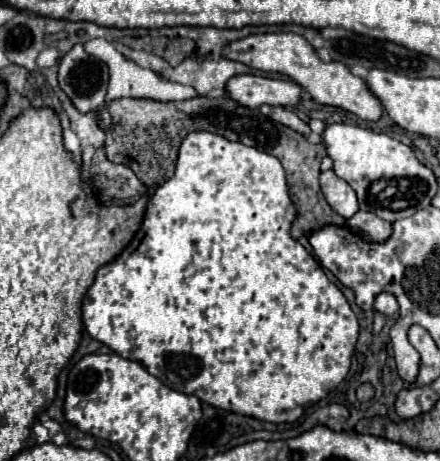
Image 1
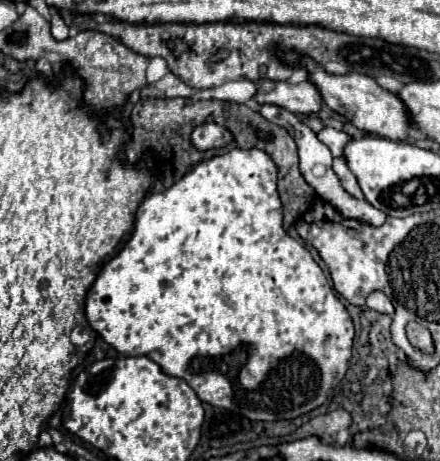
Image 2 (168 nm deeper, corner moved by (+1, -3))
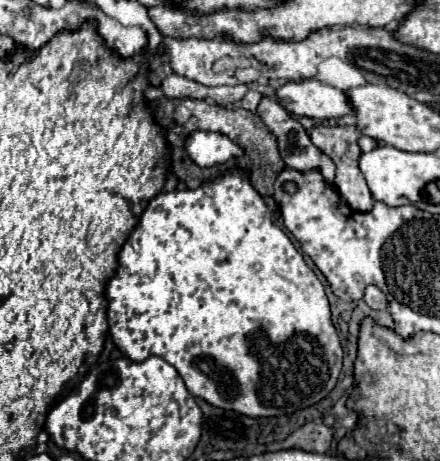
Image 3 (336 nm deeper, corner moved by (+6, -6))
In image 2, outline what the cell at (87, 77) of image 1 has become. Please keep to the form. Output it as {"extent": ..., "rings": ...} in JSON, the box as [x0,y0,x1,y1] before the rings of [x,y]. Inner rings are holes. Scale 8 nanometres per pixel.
{"extent":[49,7,69,41],"rings":[[[49,7],[49,15],[51,15],[51,33],[53,33],[53,37],[59,39],[59,41],[65,39],[65,37],[69,37],[69,27],[65,25],[65,21],[59,15],[57,7]]]}

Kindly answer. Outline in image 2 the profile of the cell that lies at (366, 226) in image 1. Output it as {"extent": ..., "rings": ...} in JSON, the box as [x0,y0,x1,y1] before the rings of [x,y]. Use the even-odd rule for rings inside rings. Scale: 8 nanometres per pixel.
{"extent":[259,105,385,227],"rings":[[[261,105],[259,113],[261,113],[267,121],[285,127],[287,133],[293,137],[293,141],[297,143],[297,151],[299,151],[299,169],[301,169],[305,181],[315,189],[315,193],[321,195],[321,199],[325,199],[327,203],[331,203],[343,217],[359,219],[359,221],[365,221],[365,223],[369,223],[369,225],[373,225],[373,227],[379,227],[379,225],[385,223],[385,213],[383,213],[383,211],[375,209],[375,207],[369,205],[369,201],[365,201],[365,199],[355,199],[353,195],[349,195],[349,193],[341,187],[339,177],[337,177],[335,171],[331,169],[331,161],[333,161],[331,151],[327,149],[327,145],[323,145],[323,143],[317,139],[317,135],[315,135],[303,121],[299,121],[299,117],[297,117],[295,113],[283,109],[283,107],[279,107],[279,105]]]}

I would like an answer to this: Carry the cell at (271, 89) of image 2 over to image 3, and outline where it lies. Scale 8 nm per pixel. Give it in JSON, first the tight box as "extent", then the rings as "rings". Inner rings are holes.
{"extent":[272,80,352,120],"rings":[[[318,80],[286,82],[276,88],[276,94],[272,98],[294,116],[324,120],[352,114],[346,94],[338,88],[324,86]]]}

